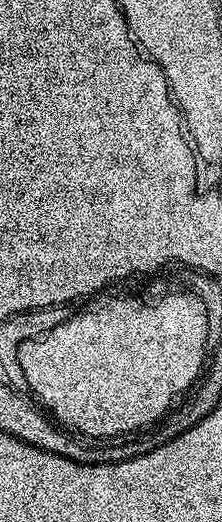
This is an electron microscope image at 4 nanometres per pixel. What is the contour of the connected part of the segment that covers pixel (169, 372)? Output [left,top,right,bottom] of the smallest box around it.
[19,297,205,433]

